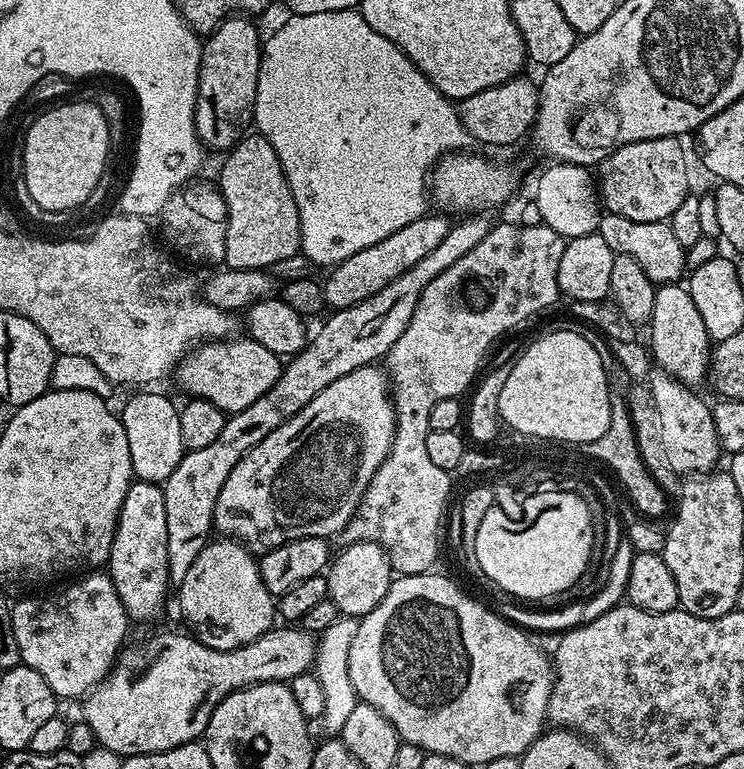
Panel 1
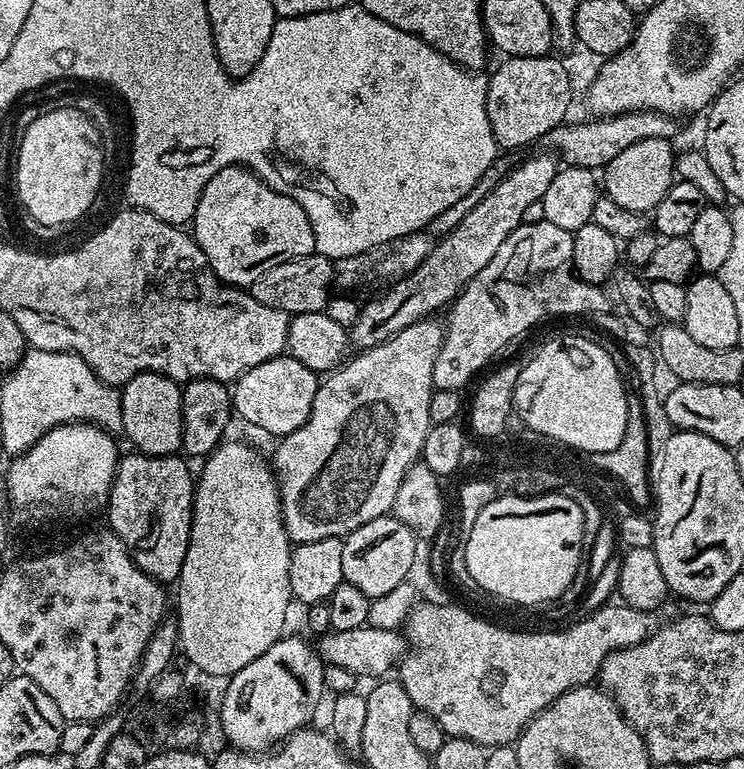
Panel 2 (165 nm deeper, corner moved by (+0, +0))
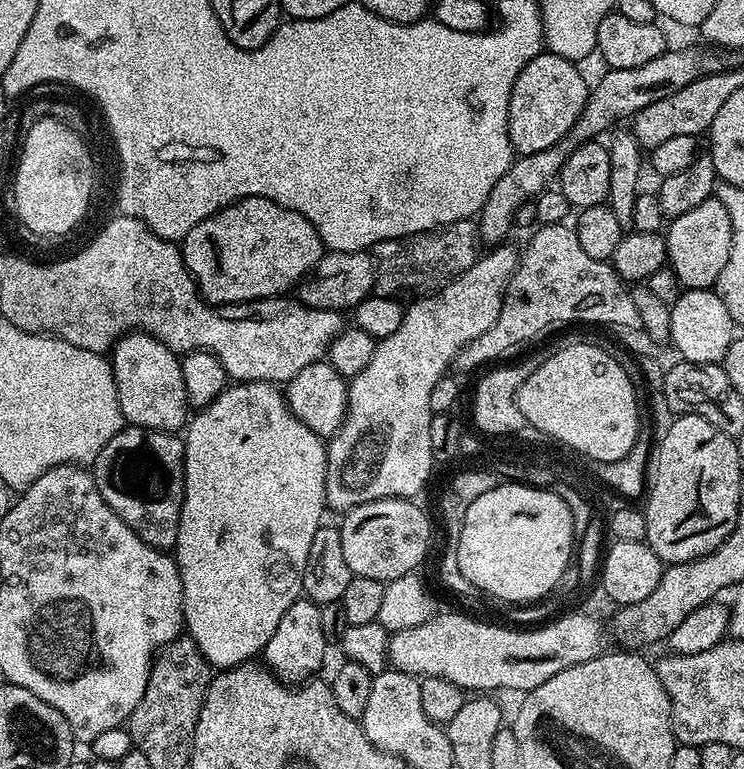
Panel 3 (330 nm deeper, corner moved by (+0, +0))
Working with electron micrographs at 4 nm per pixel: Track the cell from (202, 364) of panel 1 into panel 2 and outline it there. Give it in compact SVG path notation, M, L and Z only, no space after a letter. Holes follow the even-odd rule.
M281 354L246 370L246 374L242 374L236 379L230 388L232 411L239 419L241 416L246 423L253 424L254 427L261 428L264 432L269 432L273 438L279 438L298 430L298 426L302 426L302 422L306 422L306 418L310 416L310 410L314 406L314 394L319 389L320 380L317 373L310 370L310 366L302 366L302 362L298 362L298 358Z

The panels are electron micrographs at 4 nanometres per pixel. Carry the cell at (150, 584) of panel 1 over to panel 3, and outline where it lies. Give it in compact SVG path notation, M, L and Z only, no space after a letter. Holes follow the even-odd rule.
M125 426L90 465L98 494L151 548L175 549L184 501L184 441L177 433Z

